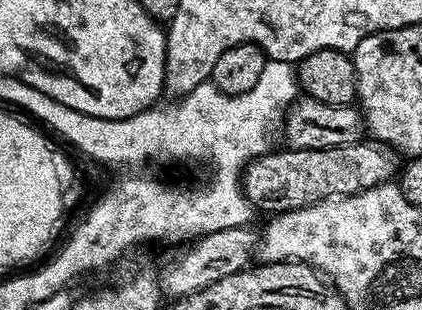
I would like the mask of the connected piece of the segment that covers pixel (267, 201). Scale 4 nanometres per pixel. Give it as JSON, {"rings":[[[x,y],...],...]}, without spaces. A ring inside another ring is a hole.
{"rings":[[[375,142],[333,148],[288,148],[283,151],[265,152],[242,172],[242,192],[247,203],[252,206],[257,204],[267,214],[298,210],[316,204],[319,200],[331,200],[334,196],[349,196],[370,190],[379,184],[389,183],[402,168],[400,153],[388,144]]]}

